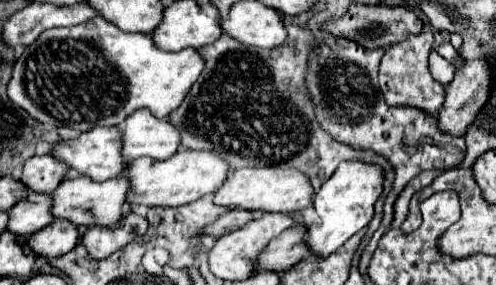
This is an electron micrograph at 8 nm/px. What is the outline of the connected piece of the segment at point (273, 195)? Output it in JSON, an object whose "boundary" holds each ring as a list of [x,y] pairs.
{"boundary":[[[266,166],[266,168],[238,168],[232,172],[230,178],[224,180],[220,190],[214,194],[214,204],[224,208],[240,208],[250,212],[298,212],[312,204],[314,190],[308,182],[308,178],[298,170],[286,170],[278,166]]]}

